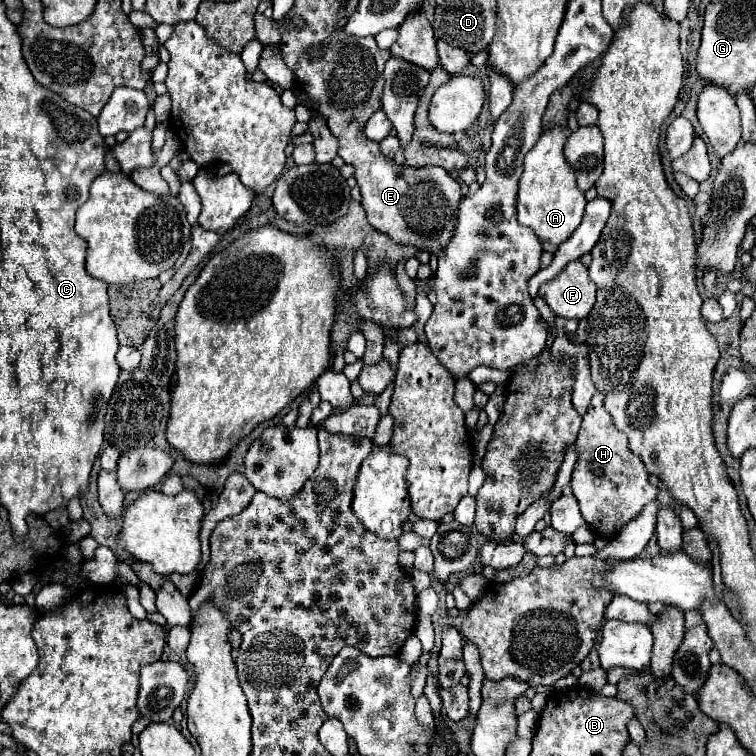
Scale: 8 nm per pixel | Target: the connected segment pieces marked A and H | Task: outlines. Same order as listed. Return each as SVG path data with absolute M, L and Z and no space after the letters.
M554 127L552 131L542 133L538 143L526 153L524 173L520 179L518 203L516 203L518 223L534 229L540 241L550 241L554 245L560 245L576 231L576 227L580 225L584 207L586 207L584 193L576 189L574 171L570 169L562 153L568 135L570 135L568 129Z
M596 389L582 417L582 427L576 439L578 461L572 471L571 487L580 503L582 515L590 527L602 535L612 535L632 521L648 501L654 501L658 489L650 485L648 471L638 455L628 447L628 439L612 423L612 417L604 409L604 393Z

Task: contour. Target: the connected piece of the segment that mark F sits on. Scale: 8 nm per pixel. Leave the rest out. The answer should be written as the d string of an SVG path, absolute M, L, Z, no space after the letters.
M572 261L554 281L540 287L538 295L548 303L554 315L566 319L584 319L596 301L596 285L588 277L582 261Z

